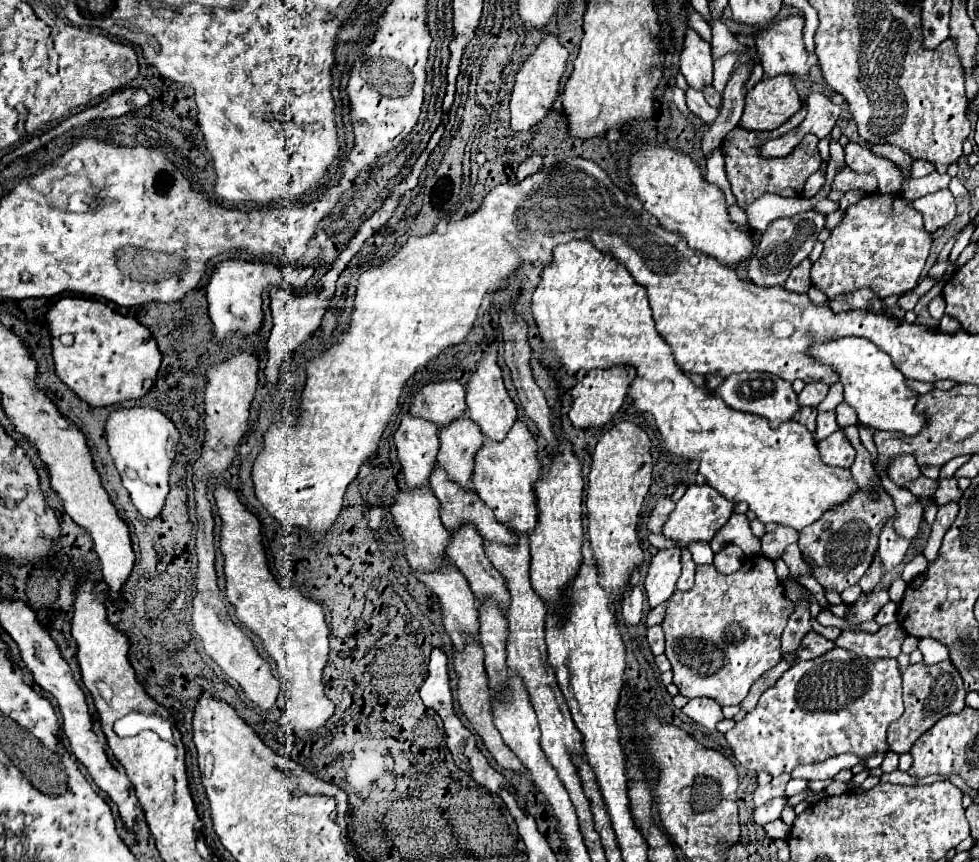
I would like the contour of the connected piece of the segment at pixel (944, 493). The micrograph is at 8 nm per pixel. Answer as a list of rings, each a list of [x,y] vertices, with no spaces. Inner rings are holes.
[[[947,478],[947,480],[939,480],[939,488],[935,492],[935,502],[937,504],[949,504],[949,502],[961,502],[963,492],[957,486],[955,478]]]

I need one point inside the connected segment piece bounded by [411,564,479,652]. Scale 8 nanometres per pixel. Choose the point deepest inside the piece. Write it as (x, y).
(458, 606)

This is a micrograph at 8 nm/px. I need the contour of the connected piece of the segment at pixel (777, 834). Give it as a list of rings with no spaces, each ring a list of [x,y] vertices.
[[[775,820],[775,822],[767,824],[765,830],[767,830],[767,834],[769,834],[771,838],[777,840],[777,838],[787,838],[789,832],[791,832],[791,826],[787,826],[783,820]]]

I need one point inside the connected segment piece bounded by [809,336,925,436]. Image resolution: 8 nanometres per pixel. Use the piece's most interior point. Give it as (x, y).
(874, 388)

